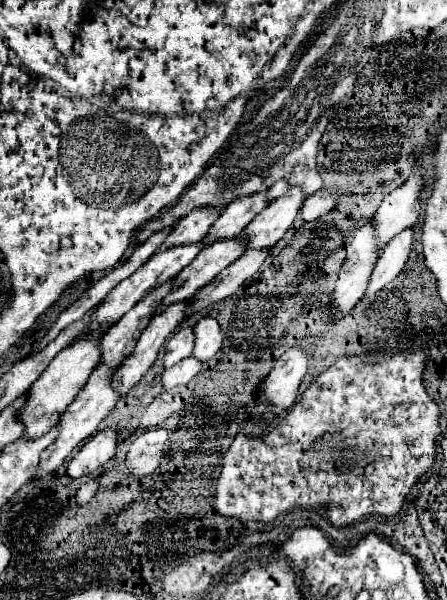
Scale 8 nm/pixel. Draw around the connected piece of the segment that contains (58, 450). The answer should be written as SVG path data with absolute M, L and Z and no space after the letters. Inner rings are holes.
M99 365L99 367L91 373L87 385L81 389L81 393L75 397L75 401L63 411L63 415L61 415L61 419L59 419L59 427L61 427L61 429L59 429L59 435L57 435L57 439L41 453L41 463L39 463L39 469L37 469L37 473L35 473L33 479L41 479L41 477L45 477L45 475L55 473L55 471L63 465L63 461L65 461L83 441L87 441L87 439L95 433L95 429L99 427L99 423L113 411L113 407L117 405L119 397L115 397L115 389L111 389L111 377L113 377L113 373L107 373L107 369L103 369L103 365Z

